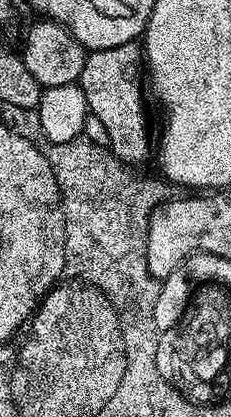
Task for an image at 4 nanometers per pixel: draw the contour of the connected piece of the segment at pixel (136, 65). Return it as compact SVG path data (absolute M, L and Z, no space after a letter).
M137 41L116 44L116 48L91 50L87 53L80 85L89 113L104 123L108 132L108 149L124 164L142 162L151 157L150 126L146 123L144 90L144 50Z

